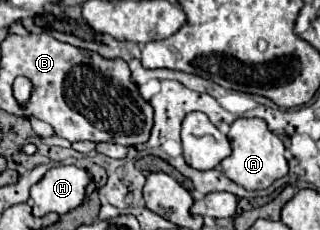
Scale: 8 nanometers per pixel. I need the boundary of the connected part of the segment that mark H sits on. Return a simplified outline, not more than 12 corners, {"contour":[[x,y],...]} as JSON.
{"contour":[[55,166],[31,188],[33,214],[67,214],[87,170]]}

